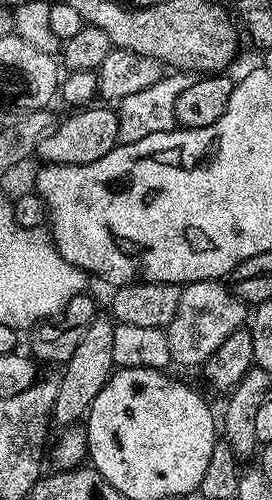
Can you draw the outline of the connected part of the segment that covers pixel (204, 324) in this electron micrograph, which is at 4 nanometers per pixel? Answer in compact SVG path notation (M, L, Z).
M222 280L191 281L181 288L181 303L177 303L177 315L165 330L169 339L169 355L179 365L202 366L233 335L233 331L244 328L249 317L248 306L231 292Z

